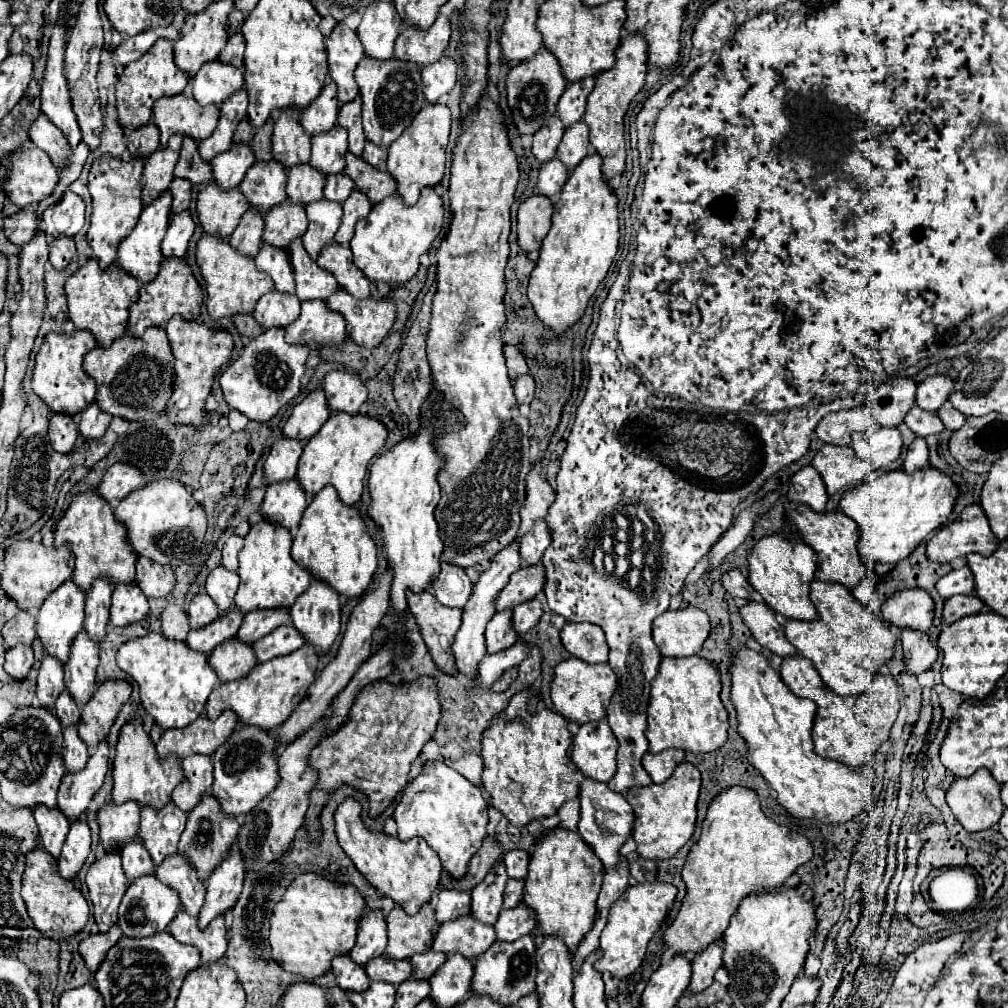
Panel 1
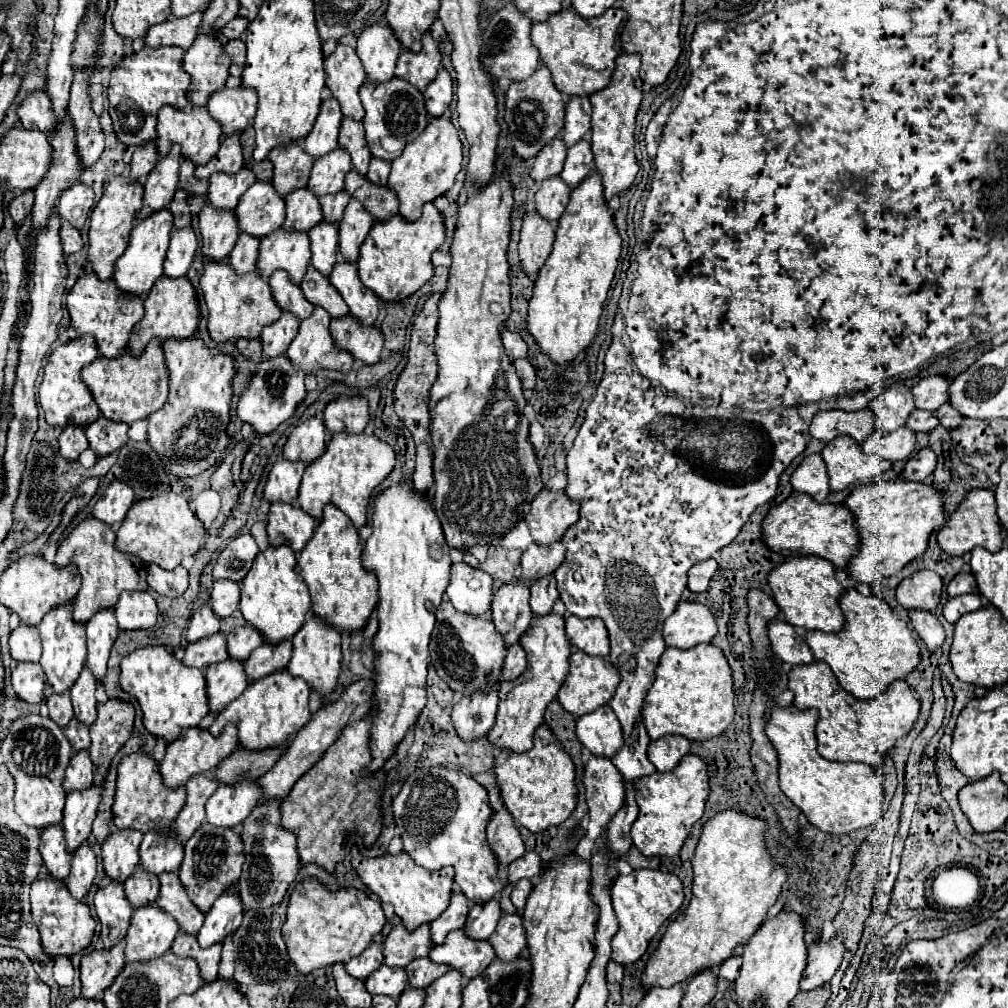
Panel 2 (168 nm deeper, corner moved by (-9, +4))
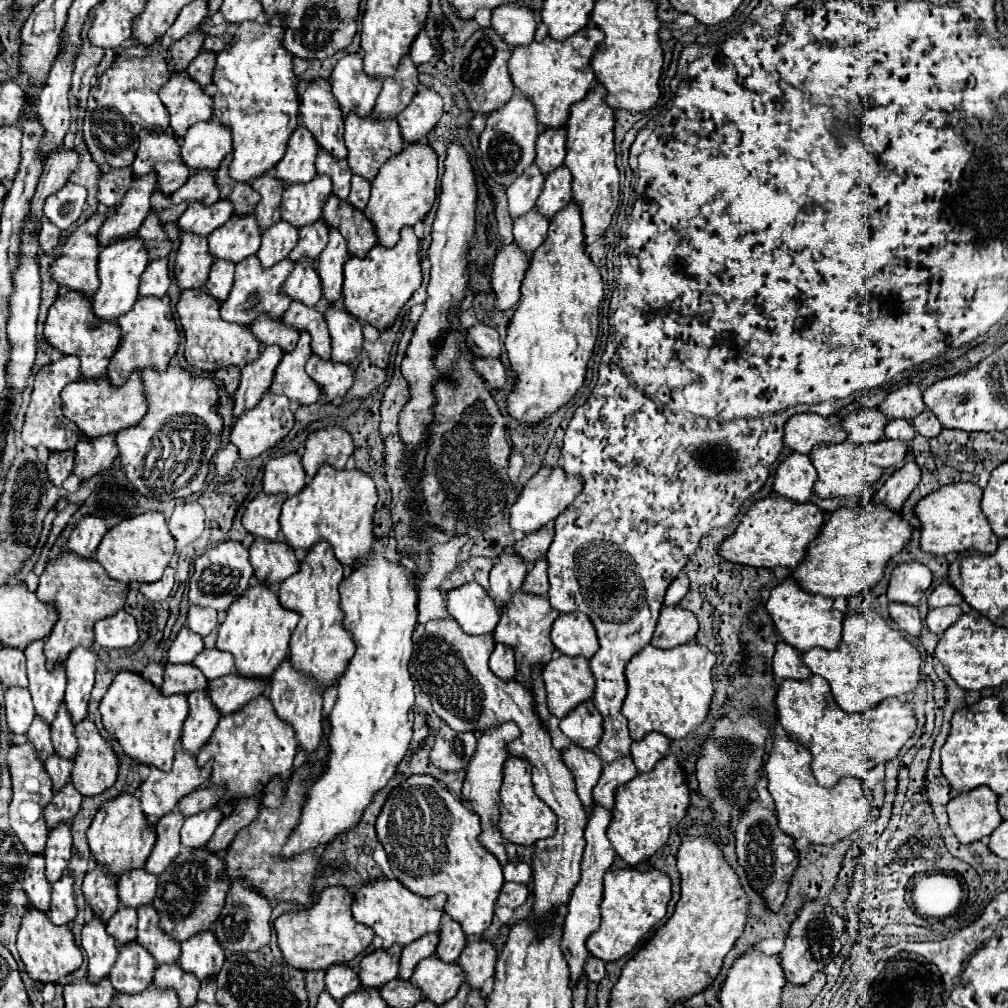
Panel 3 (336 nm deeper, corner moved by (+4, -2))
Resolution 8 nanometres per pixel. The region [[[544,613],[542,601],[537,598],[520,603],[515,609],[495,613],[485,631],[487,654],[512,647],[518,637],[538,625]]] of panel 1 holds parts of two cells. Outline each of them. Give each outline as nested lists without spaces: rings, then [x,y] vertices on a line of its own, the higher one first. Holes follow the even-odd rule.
[[[531,599],[525,603],[520,603],[512,611],[512,628],[517,633],[518,637],[526,634],[527,631],[532,630],[538,625],[540,617],[545,613],[540,599]]]
[[[512,611],[497,612],[492,616],[485,631],[487,654],[498,653],[512,647],[518,636],[512,628]]]

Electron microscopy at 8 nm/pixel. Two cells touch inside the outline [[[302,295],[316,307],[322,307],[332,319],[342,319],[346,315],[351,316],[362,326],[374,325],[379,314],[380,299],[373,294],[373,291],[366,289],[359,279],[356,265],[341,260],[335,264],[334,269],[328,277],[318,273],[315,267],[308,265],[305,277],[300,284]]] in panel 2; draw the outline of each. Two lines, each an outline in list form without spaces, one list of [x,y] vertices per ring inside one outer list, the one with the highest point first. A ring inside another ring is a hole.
[[[340,260],[328,275],[328,279],[336,291],[339,291],[353,318],[364,327],[375,324],[381,302],[373,291],[366,289],[361,283],[356,265]]]
[[[308,265],[305,277],[300,284],[302,295],[316,307],[322,307],[332,319],[342,319],[350,314],[339,291],[329,283],[328,277],[318,273],[315,267]]]

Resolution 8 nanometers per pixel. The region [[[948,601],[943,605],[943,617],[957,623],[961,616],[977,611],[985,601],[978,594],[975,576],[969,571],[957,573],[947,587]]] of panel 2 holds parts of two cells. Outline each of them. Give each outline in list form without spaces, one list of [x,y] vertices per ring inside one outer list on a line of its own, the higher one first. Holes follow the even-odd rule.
[[[961,571],[957,573],[947,587],[949,598],[966,595],[968,593],[978,592],[975,576],[969,571]]]
[[[978,592],[949,598],[942,608],[943,617],[945,617],[949,623],[957,623],[961,616],[981,609],[981,606],[984,606],[984,604],[985,601]]]

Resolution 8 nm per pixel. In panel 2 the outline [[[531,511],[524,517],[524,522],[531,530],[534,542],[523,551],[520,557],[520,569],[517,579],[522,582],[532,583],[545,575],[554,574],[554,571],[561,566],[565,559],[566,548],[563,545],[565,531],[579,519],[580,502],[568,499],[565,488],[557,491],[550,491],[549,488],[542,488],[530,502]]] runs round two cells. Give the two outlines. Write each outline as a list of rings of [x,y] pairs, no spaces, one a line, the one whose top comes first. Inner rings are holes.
[[[542,488],[530,504],[531,511],[524,517],[524,522],[531,530],[530,534],[533,536],[534,542],[540,543],[542,546],[562,542],[565,531],[575,525],[579,519],[580,502],[568,499],[565,488],[557,491]]]
[[[533,542],[523,551],[520,557],[520,569],[517,579],[532,583],[545,575],[554,574],[565,559],[566,548],[563,542],[552,543],[550,546]]]

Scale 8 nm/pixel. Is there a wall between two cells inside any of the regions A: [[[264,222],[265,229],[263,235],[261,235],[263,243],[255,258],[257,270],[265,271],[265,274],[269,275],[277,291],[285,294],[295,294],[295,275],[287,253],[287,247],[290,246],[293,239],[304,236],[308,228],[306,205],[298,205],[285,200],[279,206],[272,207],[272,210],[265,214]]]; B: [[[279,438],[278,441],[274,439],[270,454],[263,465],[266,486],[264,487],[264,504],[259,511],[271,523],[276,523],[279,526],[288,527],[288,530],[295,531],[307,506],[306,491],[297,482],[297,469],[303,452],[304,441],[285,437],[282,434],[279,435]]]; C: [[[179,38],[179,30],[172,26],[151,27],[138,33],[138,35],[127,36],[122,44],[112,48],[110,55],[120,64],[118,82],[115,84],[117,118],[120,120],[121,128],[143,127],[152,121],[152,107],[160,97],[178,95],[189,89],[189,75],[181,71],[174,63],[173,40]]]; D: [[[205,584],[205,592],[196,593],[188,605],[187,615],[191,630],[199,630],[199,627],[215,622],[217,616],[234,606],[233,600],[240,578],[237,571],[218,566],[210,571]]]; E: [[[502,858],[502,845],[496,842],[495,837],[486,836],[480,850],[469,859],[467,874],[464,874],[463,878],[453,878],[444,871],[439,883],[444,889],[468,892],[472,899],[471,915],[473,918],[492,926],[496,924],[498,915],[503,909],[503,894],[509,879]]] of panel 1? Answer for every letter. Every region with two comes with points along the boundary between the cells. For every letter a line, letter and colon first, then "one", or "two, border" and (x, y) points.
A: two, border (263, 243), (275, 245), (286, 250)
B: two, border (296, 478), (292, 477), (285, 481), (270, 482), (266, 485)
C: two, border (172, 40), (164, 37), (158, 38), (138, 58), (131, 60), (121, 67)
D: two, border (204, 592), (214, 602), (222, 612)
E: two, border (501, 859), (490, 868), (483, 879), (471, 889), (469, 894)

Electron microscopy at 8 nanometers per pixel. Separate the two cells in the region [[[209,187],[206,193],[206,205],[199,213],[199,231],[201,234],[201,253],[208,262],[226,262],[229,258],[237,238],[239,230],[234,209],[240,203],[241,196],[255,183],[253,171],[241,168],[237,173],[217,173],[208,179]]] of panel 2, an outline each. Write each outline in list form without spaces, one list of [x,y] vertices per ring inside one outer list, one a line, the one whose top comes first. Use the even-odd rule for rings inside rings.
[[[241,168],[237,173],[217,173],[208,179],[206,203],[217,210],[231,211],[240,203],[241,196],[255,183],[253,171]]]
[[[206,204],[198,217],[204,259],[226,262],[240,234],[234,210],[217,210]]]

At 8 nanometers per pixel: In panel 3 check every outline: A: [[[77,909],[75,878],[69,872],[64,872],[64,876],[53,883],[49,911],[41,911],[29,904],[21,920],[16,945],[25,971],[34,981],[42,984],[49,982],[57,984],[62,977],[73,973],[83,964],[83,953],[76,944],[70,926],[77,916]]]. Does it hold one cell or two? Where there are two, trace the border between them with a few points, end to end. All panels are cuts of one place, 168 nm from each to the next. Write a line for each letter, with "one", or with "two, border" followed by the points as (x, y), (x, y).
A: two, border (47, 912), (47, 916), (55, 924), (67, 923), (69, 925)

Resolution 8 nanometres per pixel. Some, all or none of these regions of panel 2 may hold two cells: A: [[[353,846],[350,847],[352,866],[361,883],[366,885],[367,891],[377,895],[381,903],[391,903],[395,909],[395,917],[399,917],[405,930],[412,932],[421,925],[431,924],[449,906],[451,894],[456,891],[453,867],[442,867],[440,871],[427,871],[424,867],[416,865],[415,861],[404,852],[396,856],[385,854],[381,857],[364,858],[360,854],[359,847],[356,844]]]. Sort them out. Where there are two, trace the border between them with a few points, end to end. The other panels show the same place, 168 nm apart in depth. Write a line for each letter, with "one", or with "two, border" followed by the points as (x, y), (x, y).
A: one

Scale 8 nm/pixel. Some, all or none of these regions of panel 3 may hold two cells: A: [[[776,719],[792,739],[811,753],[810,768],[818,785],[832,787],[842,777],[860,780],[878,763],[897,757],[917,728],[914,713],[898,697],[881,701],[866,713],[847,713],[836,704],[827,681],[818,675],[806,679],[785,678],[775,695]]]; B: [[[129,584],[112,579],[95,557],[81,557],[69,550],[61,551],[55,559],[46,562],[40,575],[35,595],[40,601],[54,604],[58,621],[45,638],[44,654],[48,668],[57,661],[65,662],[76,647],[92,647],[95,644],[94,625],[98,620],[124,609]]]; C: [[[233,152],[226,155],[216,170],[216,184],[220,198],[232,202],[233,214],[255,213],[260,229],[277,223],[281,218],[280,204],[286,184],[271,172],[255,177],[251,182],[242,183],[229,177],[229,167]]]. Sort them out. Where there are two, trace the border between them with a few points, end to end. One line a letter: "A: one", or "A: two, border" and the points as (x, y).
A: one
B: one
C: two, border (251, 182), (251, 186), (260, 195), (253, 212)

